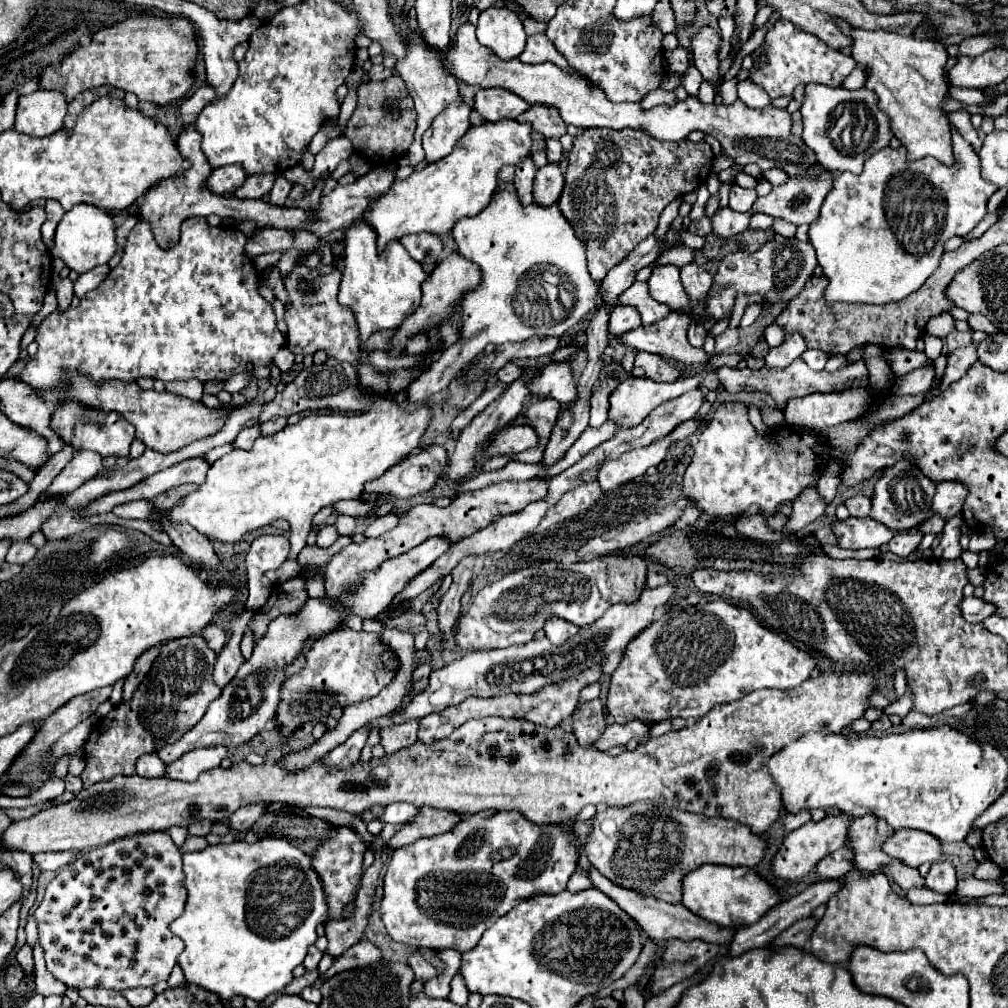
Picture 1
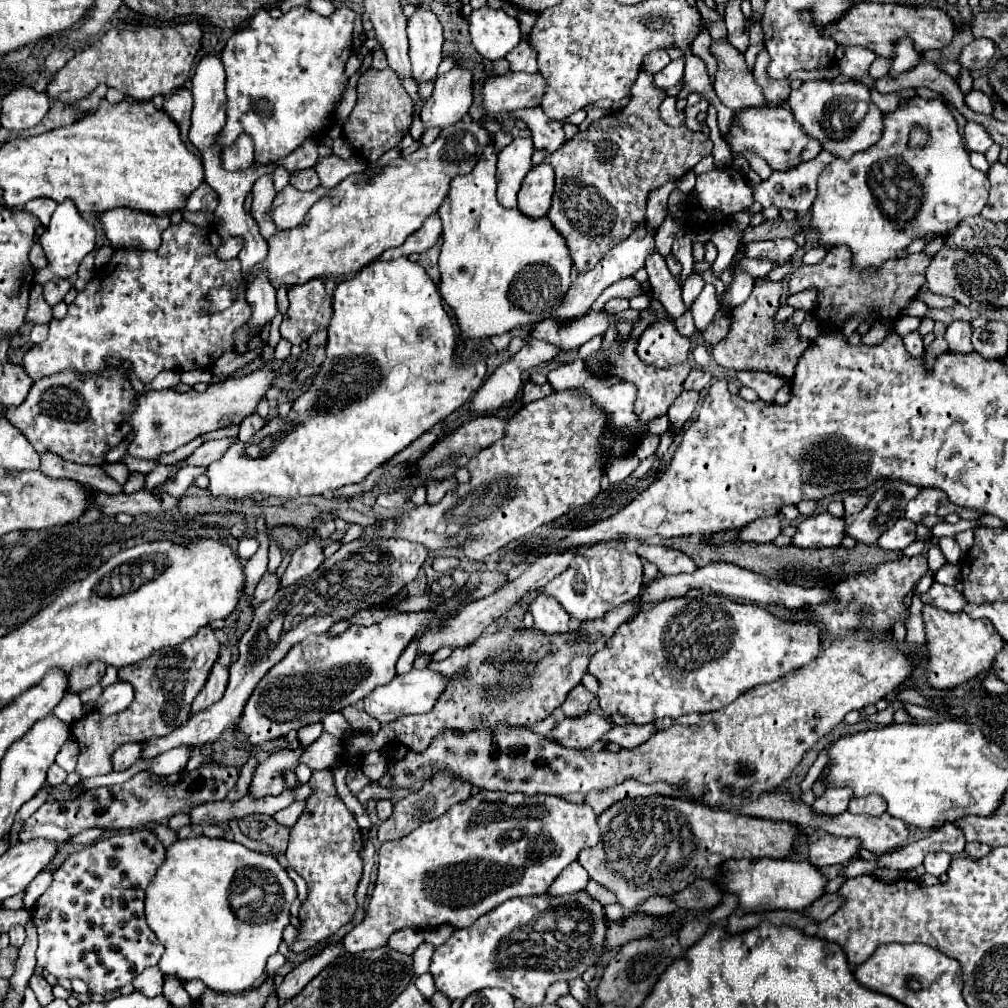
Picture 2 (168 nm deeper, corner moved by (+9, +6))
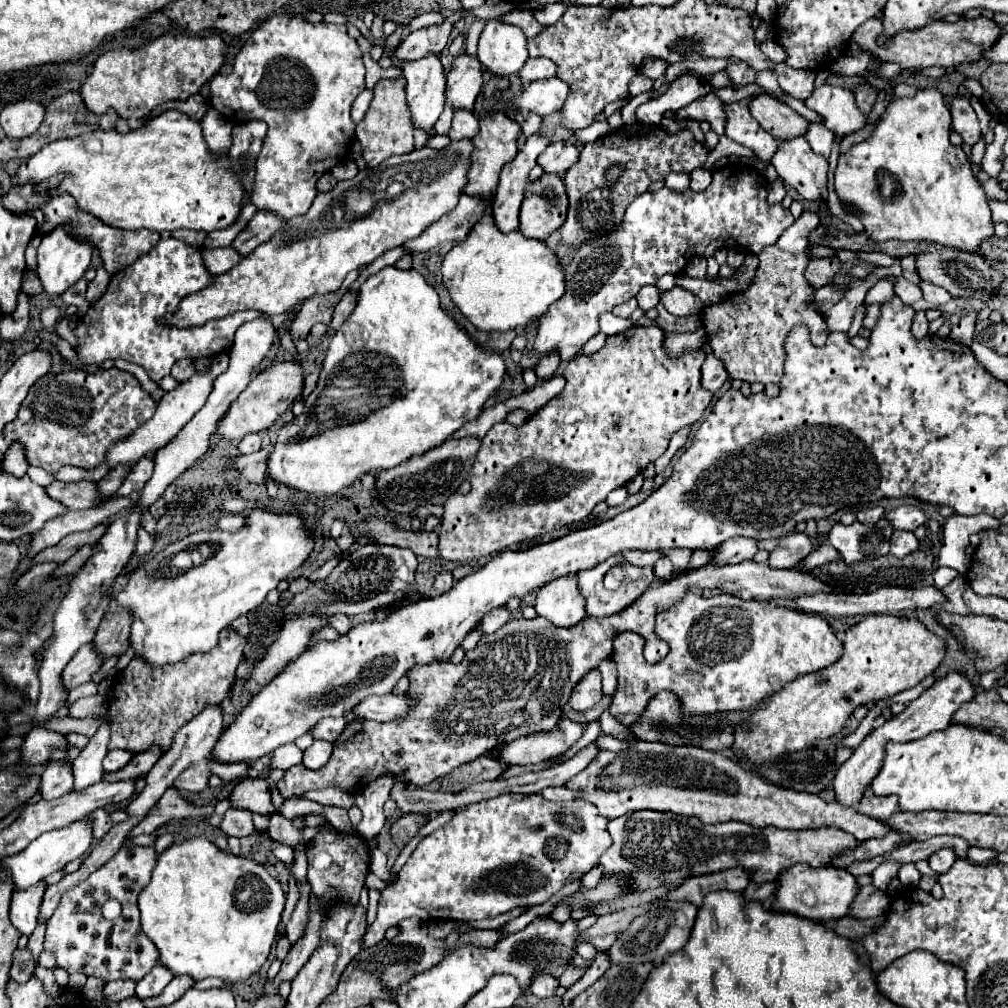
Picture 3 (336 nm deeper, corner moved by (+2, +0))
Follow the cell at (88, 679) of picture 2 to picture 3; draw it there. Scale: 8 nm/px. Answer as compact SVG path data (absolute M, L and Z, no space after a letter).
M125 610L111 612L103 618L91 640L95 652L103 658L103 662L107 662L109 658L119 658L129 650L129 626L131 616Z

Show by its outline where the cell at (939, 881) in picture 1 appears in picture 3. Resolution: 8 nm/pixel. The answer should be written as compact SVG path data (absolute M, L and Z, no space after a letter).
M941 848L935 854L931 854L931 858L927 862L937 874L945 874L955 862L955 852L951 848Z

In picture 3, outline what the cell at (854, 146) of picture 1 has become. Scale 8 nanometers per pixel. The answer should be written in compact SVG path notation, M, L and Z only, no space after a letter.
M823 84L805 100L805 106L823 118L823 126L835 136L847 136L867 126L867 114L857 106L855 94L845 88Z

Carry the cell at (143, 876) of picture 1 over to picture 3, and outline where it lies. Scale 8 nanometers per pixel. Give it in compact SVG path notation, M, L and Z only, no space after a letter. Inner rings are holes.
M121 846L107 864L63 896L55 914L47 922L45 932L45 950L55 956L57 968L67 970L69 974L81 972L103 982L139 982L159 962L159 950L155 950L151 940L147 940L139 928L137 906L137 896L151 880L157 856L159 854L153 846ZM109 898L119 900L123 906L121 916L111 922L101 914L103 902Z

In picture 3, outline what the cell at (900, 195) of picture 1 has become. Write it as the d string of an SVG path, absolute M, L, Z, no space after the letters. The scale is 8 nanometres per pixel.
M933 88L919 90L913 98L905 96L889 104L875 132L839 156L835 168L835 192L841 204L857 214L871 240L931 240L941 246L975 252L983 238L993 236L987 194L975 178L965 150L949 142L949 128L951 112L945 106L943 96Z

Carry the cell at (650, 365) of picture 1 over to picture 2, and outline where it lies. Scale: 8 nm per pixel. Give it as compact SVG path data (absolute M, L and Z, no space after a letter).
M656 322L640 336L636 350L644 362L666 368L688 360L690 338L680 336L674 322Z

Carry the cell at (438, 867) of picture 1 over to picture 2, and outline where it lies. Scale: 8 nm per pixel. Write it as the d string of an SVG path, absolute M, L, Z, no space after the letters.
M480 790L452 806L444 816L418 826L412 834L382 844L378 852L378 880L370 896L366 918L344 936L342 944L348 952L364 952L384 946L390 934L404 926L424 930L450 922L454 928L468 928L510 898L544 894L556 876L578 858L580 850L592 848L598 842L600 830L596 814L586 802L572 804L548 794L528 796Z

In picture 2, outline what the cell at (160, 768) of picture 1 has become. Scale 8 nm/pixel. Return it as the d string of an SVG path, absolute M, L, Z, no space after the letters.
M124 744L124 746L120 746L120 748L112 754L112 768L114 768L114 772L126 770L126 768L130 768L136 760L140 760L140 750L142 750L140 744Z

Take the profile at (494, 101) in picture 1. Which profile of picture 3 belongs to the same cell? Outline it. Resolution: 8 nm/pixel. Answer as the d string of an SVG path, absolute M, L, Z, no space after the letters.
M553 76L549 80L537 80L537 82L527 84L521 92L517 92L511 98L509 106L515 110L549 116L549 114L561 110L567 94L569 94L569 86L563 80Z

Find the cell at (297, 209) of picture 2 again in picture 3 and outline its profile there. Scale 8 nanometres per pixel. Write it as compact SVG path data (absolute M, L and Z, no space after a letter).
M259 210L247 224L247 228L243 232L239 232L239 236L233 240L233 248L237 252L241 252L243 256L247 256L255 246L267 242L275 232L279 232L279 228L283 228L283 218L275 216L275 212L271 210Z

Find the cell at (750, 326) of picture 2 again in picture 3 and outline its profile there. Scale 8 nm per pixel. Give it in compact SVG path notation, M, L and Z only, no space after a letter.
M767 246L757 254L761 264L755 274L753 284L743 292L733 292L725 300L707 306L703 310L703 324L707 330L713 354L723 362L729 378L743 382L779 384L785 364L785 340L793 326L805 324L809 328L809 338L813 344L823 346L829 330L811 306L813 286L805 280L803 270L809 264L805 252L789 254L777 246Z

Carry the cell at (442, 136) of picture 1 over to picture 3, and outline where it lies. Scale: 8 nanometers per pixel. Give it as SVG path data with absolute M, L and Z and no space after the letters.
M457 56L453 60L451 72L447 74L447 90L445 90L445 102L457 110L469 110L473 112L473 104L477 94L481 92L481 64L473 56Z

